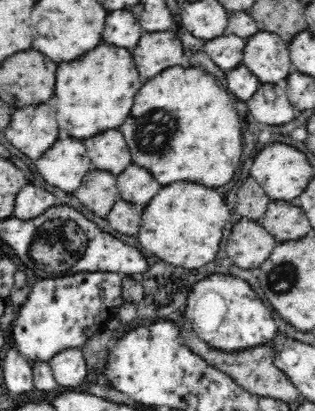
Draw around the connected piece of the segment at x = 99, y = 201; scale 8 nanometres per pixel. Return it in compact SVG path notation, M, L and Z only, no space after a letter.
M92 169L76 189L76 197L98 217L105 217L112 205L120 199L117 175L109 171Z

